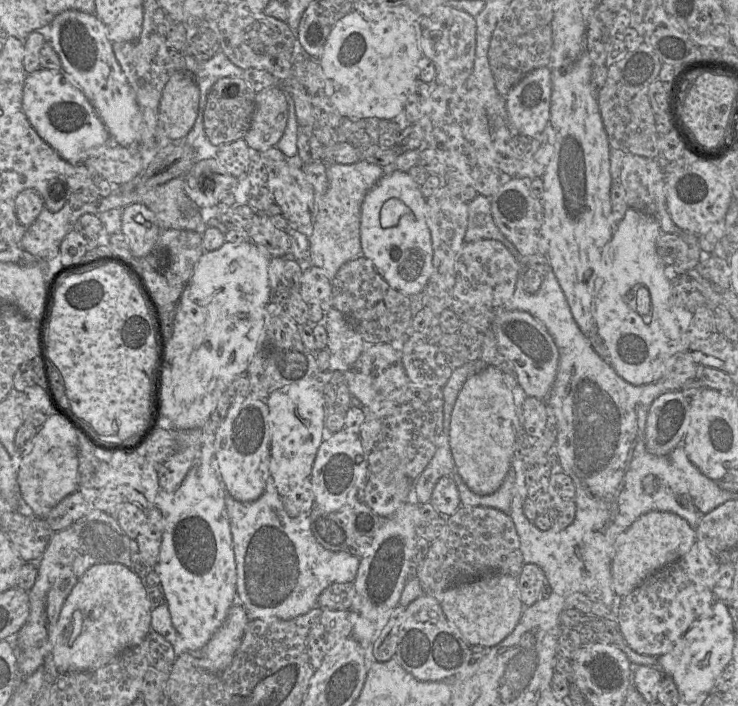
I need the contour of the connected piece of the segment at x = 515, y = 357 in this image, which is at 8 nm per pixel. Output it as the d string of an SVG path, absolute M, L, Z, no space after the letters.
M501 309L496 312L491 330L497 341L498 353L512 365L512 373L527 396L545 400L556 378L559 363L558 349L546 327L528 312Z

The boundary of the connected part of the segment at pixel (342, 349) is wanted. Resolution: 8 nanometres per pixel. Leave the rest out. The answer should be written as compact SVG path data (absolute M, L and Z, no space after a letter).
M332 307L323 318L327 331L327 347L330 354L347 365L354 364L364 351L366 344L360 334L349 324L345 316Z

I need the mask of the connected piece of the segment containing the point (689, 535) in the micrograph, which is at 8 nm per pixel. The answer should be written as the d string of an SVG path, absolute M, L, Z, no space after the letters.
M649 511L635 520L617 539L611 563L615 594L624 597L655 572L684 556L696 541L695 529L677 514Z

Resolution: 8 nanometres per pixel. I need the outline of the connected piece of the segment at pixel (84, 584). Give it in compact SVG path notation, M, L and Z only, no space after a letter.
M120 563L91 566L66 598L55 627L55 641L50 653L59 673L91 671L107 665L124 651L144 641L151 631L151 606L146 584L131 569Z

